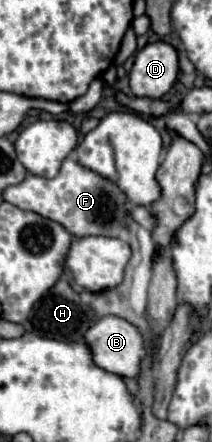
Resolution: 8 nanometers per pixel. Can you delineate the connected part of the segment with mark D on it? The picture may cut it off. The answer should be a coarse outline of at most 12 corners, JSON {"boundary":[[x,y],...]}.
{"boundary":[[154,41],[136,53],[130,91],[158,99],[178,73],[178,53]]}

